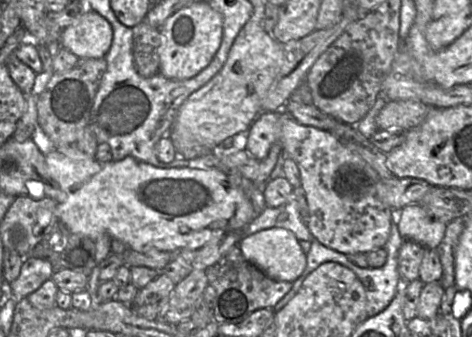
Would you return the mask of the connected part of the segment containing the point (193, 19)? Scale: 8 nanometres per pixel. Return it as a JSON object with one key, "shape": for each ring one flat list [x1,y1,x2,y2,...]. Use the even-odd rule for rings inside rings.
{"shape":[[208,1,190,4,171,17,159,29,160,73,172,80,187,80,198,75,213,60,223,37,223,17]]}

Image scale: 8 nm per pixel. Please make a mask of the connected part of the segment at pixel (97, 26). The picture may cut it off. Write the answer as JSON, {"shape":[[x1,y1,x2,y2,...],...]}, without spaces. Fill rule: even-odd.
{"shape":[[87,9,71,25,63,28,60,44,78,58,103,58,112,42,109,22]]}

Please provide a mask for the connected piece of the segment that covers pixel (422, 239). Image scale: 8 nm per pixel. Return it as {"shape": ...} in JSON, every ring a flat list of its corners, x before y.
{"shape":[[409,204,402,208,397,226,404,240,436,249,444,237,447,224,434,220,421,205]]}

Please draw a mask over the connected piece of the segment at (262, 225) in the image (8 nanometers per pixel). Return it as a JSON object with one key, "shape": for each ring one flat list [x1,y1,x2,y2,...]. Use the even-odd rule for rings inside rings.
{"shape":[[293,195,282,206,275,208,266,206,264,211,241,231,241,238,274,227,291,231,298,241,311,242,314,240,311,232,302,221,297,201]]}

